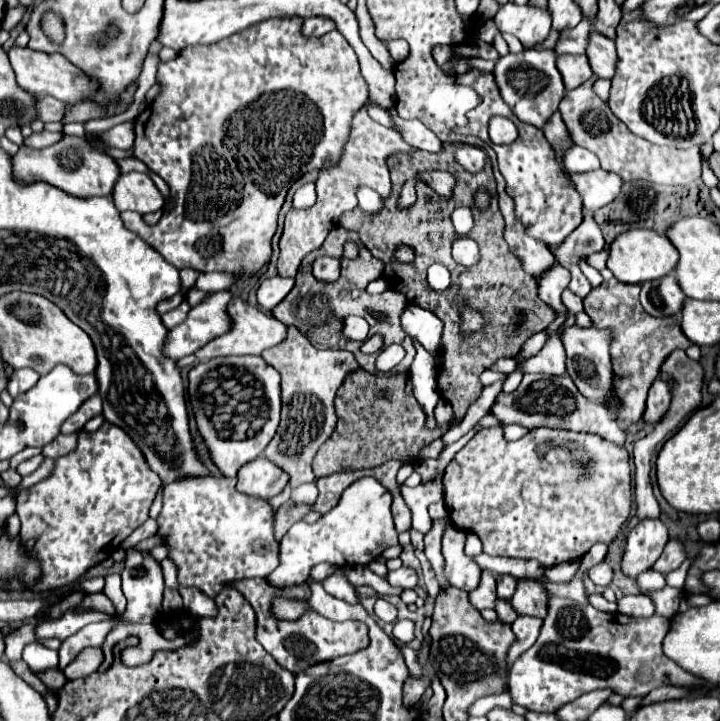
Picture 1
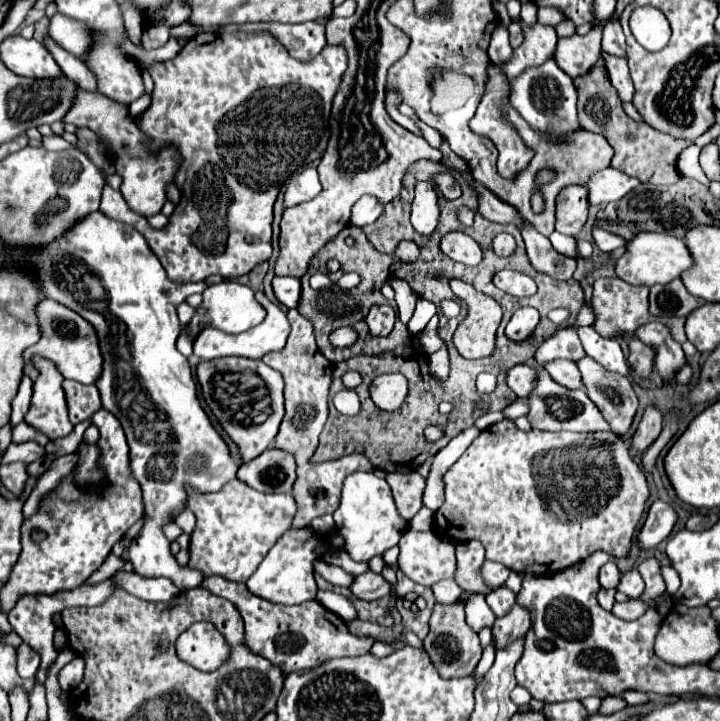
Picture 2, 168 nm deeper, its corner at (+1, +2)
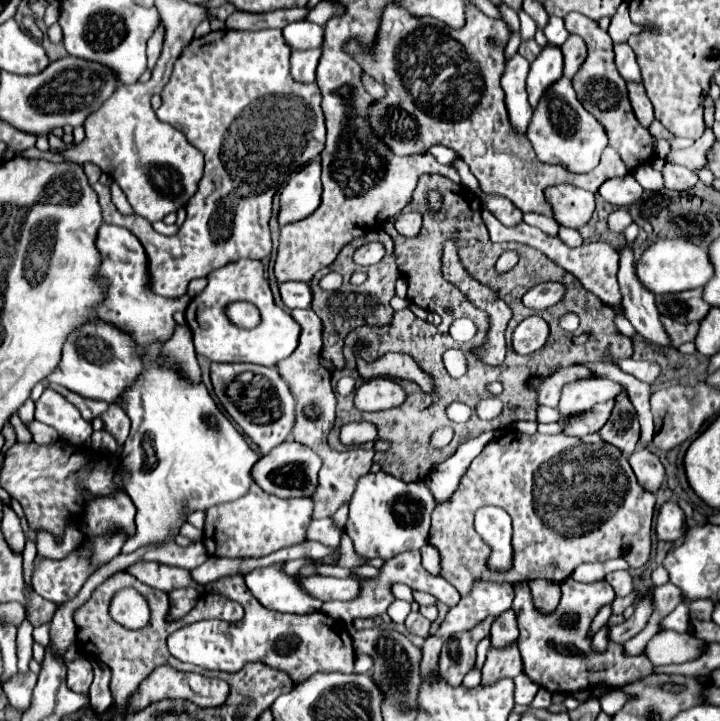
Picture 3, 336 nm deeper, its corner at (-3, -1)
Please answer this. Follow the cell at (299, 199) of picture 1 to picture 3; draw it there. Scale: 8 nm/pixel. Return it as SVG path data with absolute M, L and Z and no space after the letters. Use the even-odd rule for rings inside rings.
M314 159L290 174L280 192L280 214L278 214L280 226L304 220L320 206L321 172L321 162Z

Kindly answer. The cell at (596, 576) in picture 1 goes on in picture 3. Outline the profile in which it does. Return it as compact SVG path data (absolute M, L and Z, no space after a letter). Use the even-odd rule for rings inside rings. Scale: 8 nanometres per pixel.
M610 572L606 576L606 582L614 588L616 596L628 596L632 590L634 590L634 582L632 582L632 576L630 572Z

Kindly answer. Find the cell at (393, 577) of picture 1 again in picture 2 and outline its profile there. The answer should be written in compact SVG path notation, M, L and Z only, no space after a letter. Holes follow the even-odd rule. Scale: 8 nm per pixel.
M368 571L364 575L358 575L350 589L360 599L378 599L390 593L390 583L382 575Z

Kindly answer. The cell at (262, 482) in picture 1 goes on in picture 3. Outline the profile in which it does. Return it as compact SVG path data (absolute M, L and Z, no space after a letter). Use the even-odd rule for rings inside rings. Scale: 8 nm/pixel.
M286 440L280 446L276 446L270 454L262 456L256 462L256 466L252 468L252 476L262 490L266 490L268 494L274 494L278 498L302 498L302 496L310 498L318 486L320 466L322 466L322 460L312 448L308 448L296 440Z

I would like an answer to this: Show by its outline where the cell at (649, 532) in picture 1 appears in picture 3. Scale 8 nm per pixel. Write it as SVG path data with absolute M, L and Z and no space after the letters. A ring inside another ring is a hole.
M668 500L666 504L662 504L662 508L658 512L658 520L656 520L658 540L674 542L684 532L686 532L686 514L674 500Z

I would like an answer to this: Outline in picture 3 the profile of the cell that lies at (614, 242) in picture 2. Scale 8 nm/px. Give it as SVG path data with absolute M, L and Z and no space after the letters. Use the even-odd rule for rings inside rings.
M626 208L614 210L614 212L610 214L610 218L608 218L608 226L610 226L610 230L616 232L616 234L622 234L630 224L632 224L632 216L630 216L630 212L628 212Z

